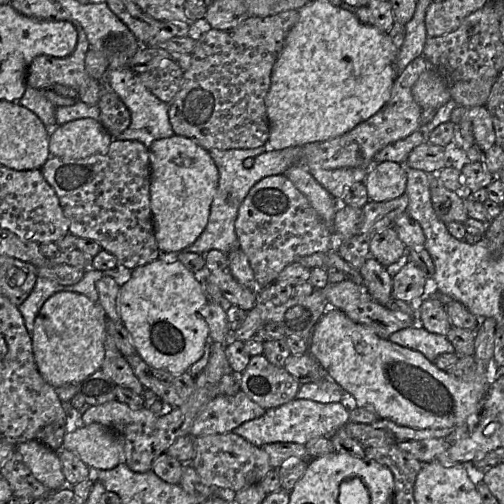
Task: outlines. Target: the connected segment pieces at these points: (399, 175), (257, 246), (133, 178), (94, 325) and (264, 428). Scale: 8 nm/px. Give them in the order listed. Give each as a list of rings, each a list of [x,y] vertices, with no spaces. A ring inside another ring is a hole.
[[[385,161],[367,170],[364,185],[369,201],[387,202],[406,192],[407,172],[403,164]]]
[[[284,175],[265,177],[250,189],[239,207],[235,229],[240,250],[247,256],[260,288],[265,288],[273,283],[279,273],[296,259],[318,252],[330,251],[331,229],[310,205],[307,198]]]
[[[113,140],[105,152],[83,159],[50,156],[40,171],[54,189],[63,213],[69,219],[70,234],[96,241],[103,250],[117,258],[119,265],[132,270],[159,259],[161,251],[156,242],[150,208],[149,149],[143,143]]]
[[[58,292],[41,307],[31,333],[37,368],[54,388],[79,383],[99,371],[105,356],[107,316],[99,302],[75,292]]]
[[[294,399],[279,407],[266,410],[259,418],[244,422],[232,432],[245,438],[257,447],[271,443],[298,443],[306,445],[318,437],[331,438],[347,424],[350,410],[341,402],[320,403],[311,399]]]

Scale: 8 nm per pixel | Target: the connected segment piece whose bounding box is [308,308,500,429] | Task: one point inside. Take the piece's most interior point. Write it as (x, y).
(397, 383)

